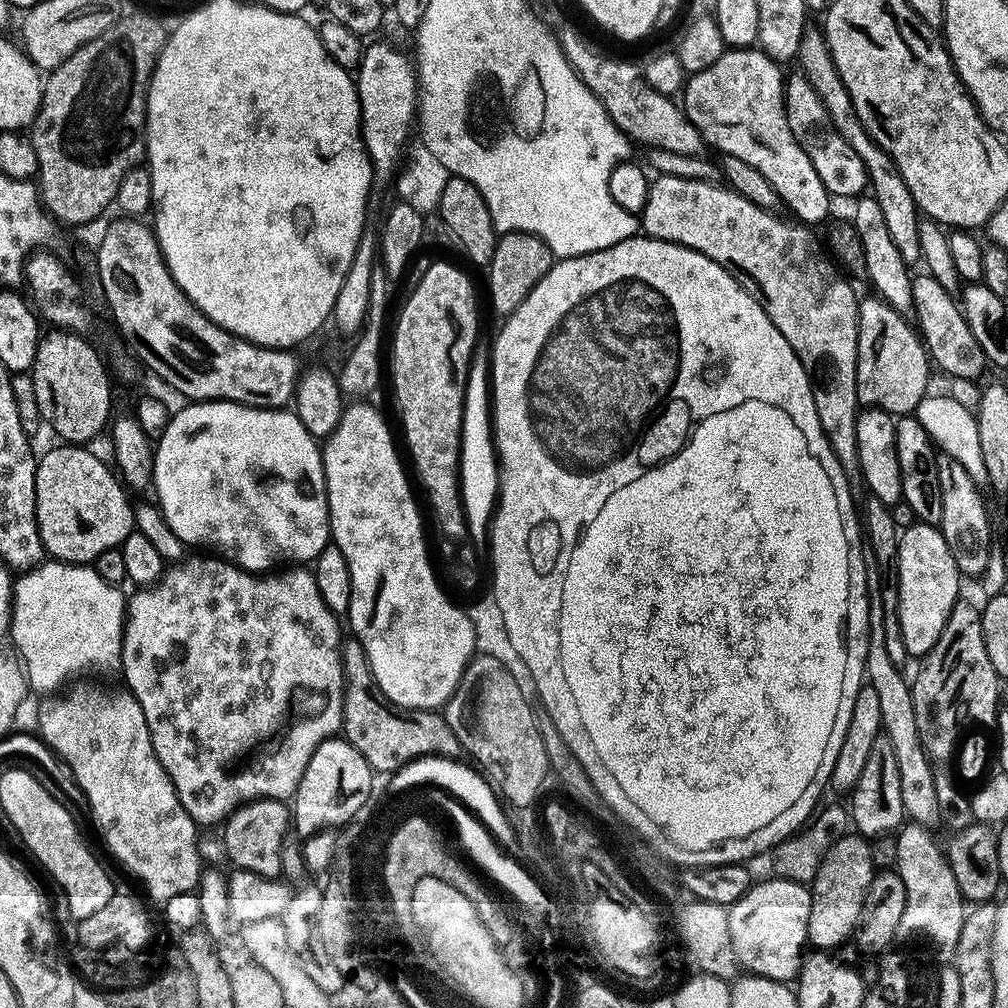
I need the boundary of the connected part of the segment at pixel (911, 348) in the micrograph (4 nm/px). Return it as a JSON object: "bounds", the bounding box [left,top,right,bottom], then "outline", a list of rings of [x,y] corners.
{"bounds":[856,294,930,406],"outline":[[[875,294],[859,301],[858,356],[856,358],[856,398],[864,406],[888,406],[891,400],[921,399],[920,380],[928,376],[930,359],[917,329],[904,321],[901,313],[893,310]]]}

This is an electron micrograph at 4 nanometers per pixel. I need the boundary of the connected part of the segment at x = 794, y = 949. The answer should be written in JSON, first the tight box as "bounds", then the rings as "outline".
{"bounds":[728,878,812,982],"outline":[[[771,878],[753,883],[737,904],[728,908],[730,930],[734,946],[740,955],[741,965],[749,973],[765,976],[771,980],[792,982],[799,977],[800,969],[806,959],[808,923],[812,893],[805,885],[789,880]]]}

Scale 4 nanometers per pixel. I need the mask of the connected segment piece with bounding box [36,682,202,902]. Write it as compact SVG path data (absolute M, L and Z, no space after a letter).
M84 682L73 683L63 694L41 699L44 701L41 702L40 713L36 716L40 723L39 739L63 763L64 760L68 763L77 786L88 799L88 808L92 811L109 850L129 873L132 871L144 883L149 901L152 899L163 902L183 892L193 891L199 885L202 869L200 845L198 837L196 838L198 826L192 821L190 814L186 814L174 790L174 782L170 782L166 770L162 770L162 762L158 762L154 754L142 706L127 690L103 692L92 684L80 683Z

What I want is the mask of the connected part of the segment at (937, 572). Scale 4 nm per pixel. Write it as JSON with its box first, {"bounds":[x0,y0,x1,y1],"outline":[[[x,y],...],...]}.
{"bounds":[894,522,962,658],"outline":[[[917,522],[903,529],[894,579],[898,586],[898,618],[902,622],[902,642],[906,642],[909,657],[923,658],[928,655],[934,642],[938,642],[946,626],[946,618],[950,618],[950,610],[954,610],[957,600],[962,596],[962,573],[937,525]]]}

